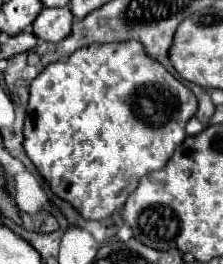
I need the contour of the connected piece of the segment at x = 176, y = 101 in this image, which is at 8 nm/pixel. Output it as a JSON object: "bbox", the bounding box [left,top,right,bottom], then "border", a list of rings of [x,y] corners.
{"bbox":[23,41,197,221],"border":[[[125,41],[125,43],[93,43],[89,47],[83,47],[79,51],[75,51],[69,59],[65,61],[57,61],[45,67],[43,73],[39,73],[29,89],[29,105],[27,105],[27,115],[25,115],[25,127],[23,127],[23,149],[27,153],[27,157],[31,159],[31,163],[37,167],[39,175],[47,181],[49,189],[61,197],[63,201],[71,203],[83,219],[89,221],[101,221],[109,215],[113,215],[113,211],[117,211],[119,207],[125,205],[127,197],[137,189],[139,179],[151,171],[159,171],[169,157],[173,155],[173,151],[179,147],[179,143],[183,143],[185,135],[185,125],[187,121],[195,115],[197,111],[197,99],[195,95],[181,83],[177,81],[165,67],[161,67],[157,61],[153,61],[149,55],[145,55],[143,47],[139,41]]]}

